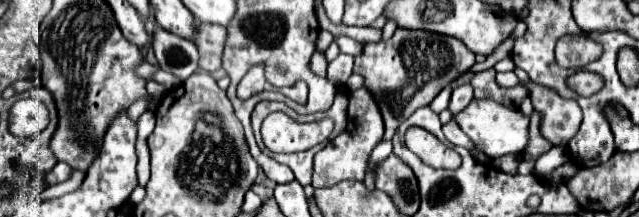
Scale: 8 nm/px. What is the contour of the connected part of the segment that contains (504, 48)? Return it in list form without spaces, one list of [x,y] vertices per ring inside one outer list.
[[[513,37],[506,38],[494,51],[494,53],[487,56],[486,61],[482,63],[475,63],[475,65],[473,65],[468,70],[468,72],[475,73],[492,68],[497,62],[510,56],[514,46],[514,42],[515,42],[515,38]]]

